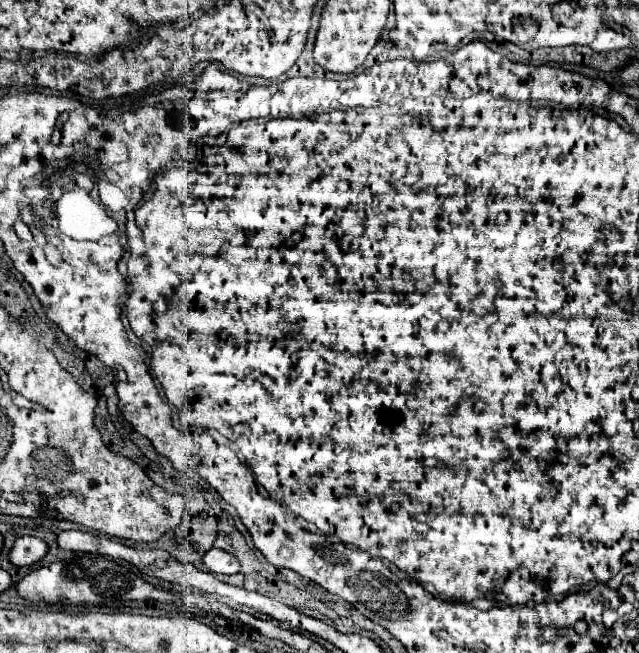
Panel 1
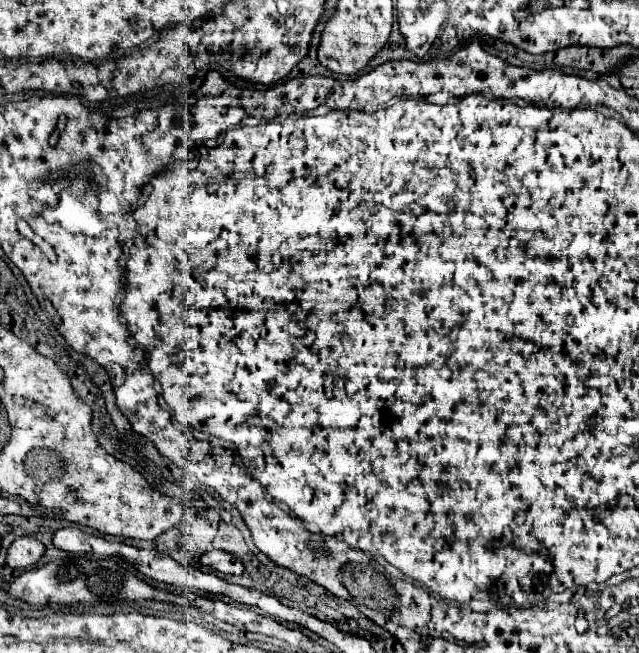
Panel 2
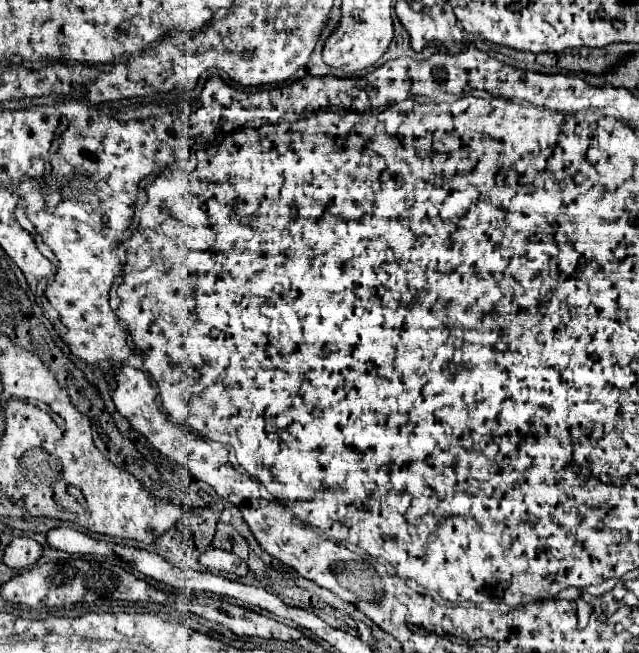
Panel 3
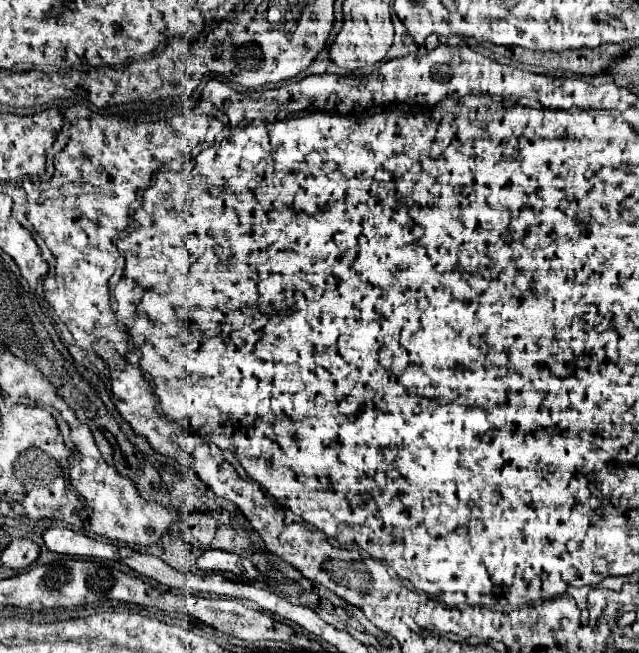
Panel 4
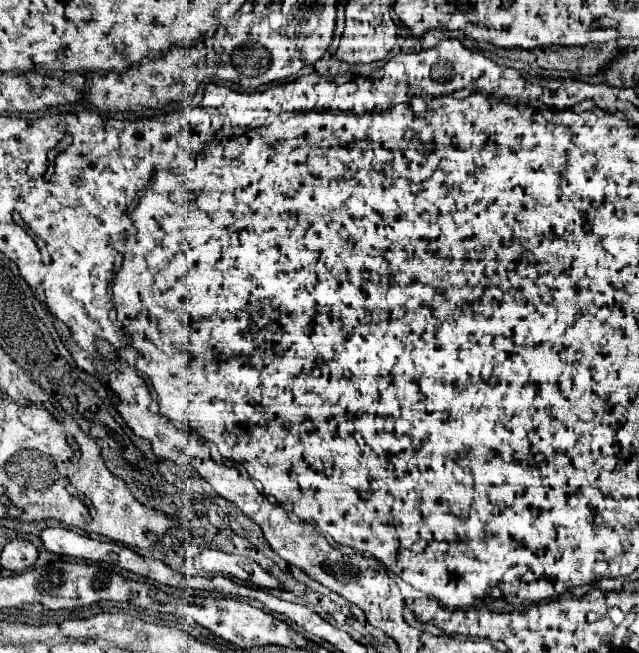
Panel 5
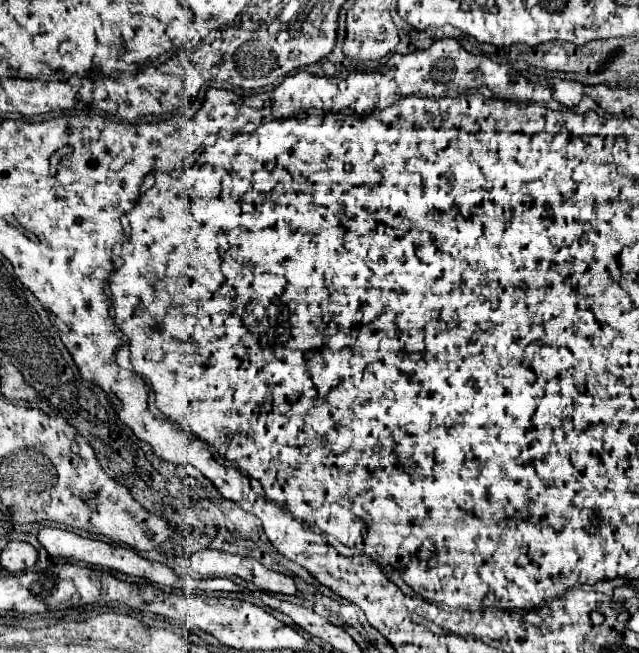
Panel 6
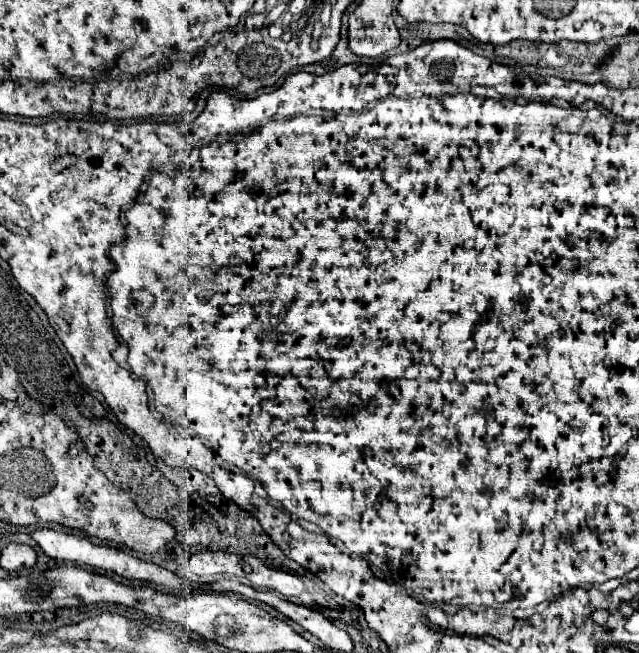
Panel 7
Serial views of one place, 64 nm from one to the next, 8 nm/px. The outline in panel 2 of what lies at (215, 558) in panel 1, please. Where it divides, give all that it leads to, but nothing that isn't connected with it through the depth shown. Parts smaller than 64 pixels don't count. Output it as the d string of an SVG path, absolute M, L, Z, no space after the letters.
M224 550L204 552L200 556L200 564L214 570L214 572L220 572L220 574L242 574L244 572L242 562Z

